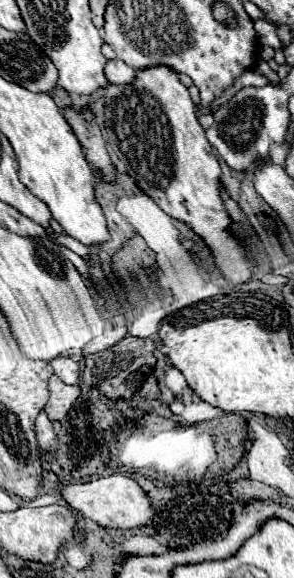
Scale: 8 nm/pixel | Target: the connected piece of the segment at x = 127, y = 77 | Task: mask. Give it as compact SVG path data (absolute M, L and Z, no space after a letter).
M109 60L107 66L105 66L105 76L107 76L107 80L109 80L111 84L121 84L121 86L125 86L125 84L131 84L131 82L135 80L137 70L129 68L129 66L127 66L125 62L121 62L121 60Z

